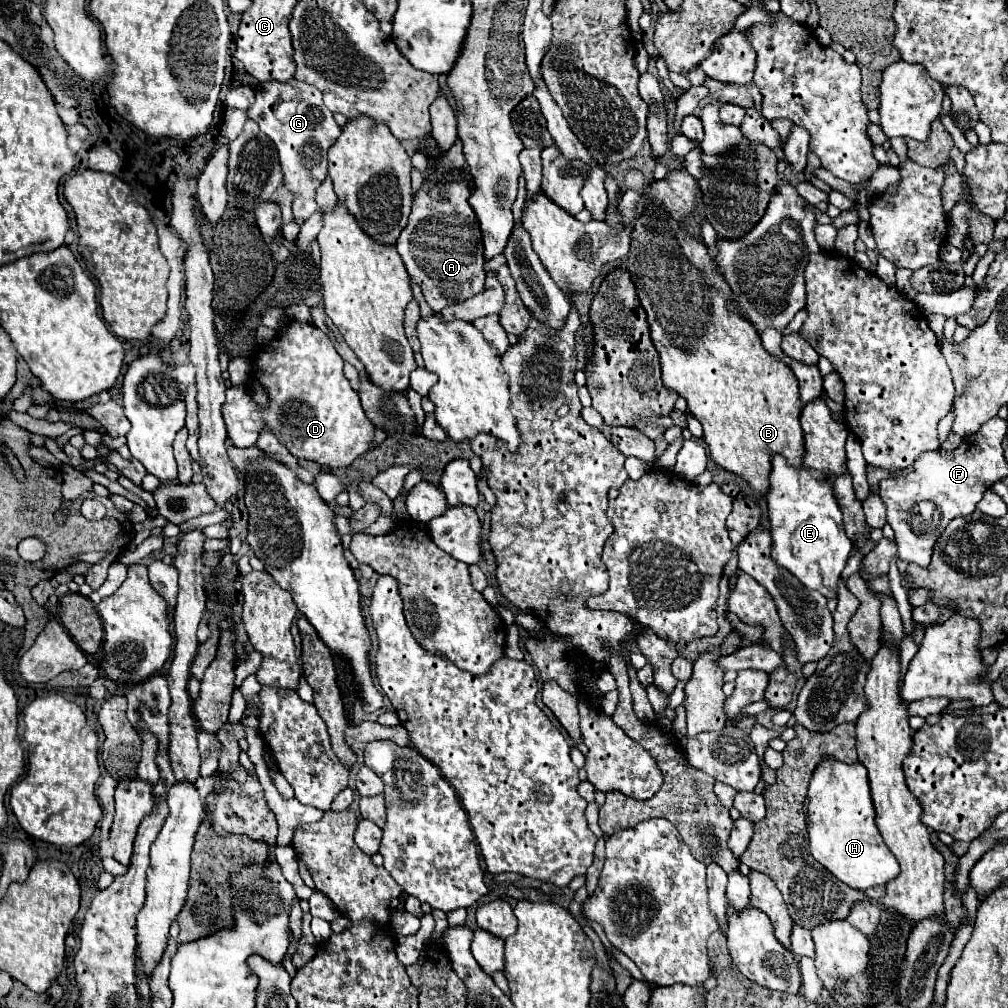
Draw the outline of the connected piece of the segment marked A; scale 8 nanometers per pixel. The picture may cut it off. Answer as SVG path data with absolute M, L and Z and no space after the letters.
M427 178L413 198L409 222L397 240L397 252L409 276L421 286L425 302L433 312L479 294L485 286L481 230L473 208L469 208L469 184L465 180L437 182Z

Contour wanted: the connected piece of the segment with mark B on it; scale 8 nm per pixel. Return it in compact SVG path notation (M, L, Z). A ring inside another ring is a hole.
M643 194L643 200L645 206L631 228L631 260L627 260L625 268L633 278L639 302L647 314L651 340L661 358L661 380L665 388L675 390L687 400L687 410L703 426L703 440L709 446L711 458L721 468L747 480L757 494L767 494L771 454L781 454L789 464L801 466L801 452L805 452L799 426L803 404L799 400L797 378L783 360L773 358L763 348L753 324L743 320L743 310L727 308L733 292L719 274L707 246L681 228L681 222L663 204L651 202L649 194Z

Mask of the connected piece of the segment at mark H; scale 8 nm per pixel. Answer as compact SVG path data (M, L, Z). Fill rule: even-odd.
M831 756L821 758L809 782L805 804L809 852L835 878L851 888L867 890L887 884L887 880L893 880L899 874L897 858L877 832L875 808L869 796L869 780L861 762L845 764Z

